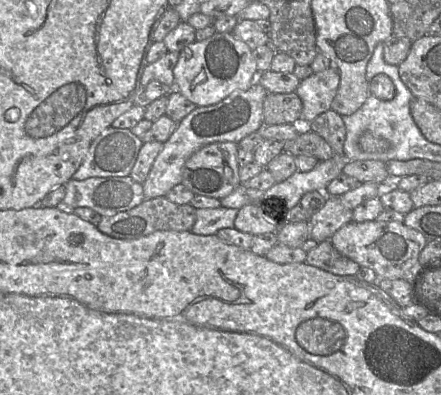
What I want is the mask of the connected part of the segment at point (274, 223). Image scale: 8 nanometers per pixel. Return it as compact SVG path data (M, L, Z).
M250 203L244 205L238 209L233 227L253 236L276 233L282 223L281 217L275 219L278 215L266 210L265 206Z

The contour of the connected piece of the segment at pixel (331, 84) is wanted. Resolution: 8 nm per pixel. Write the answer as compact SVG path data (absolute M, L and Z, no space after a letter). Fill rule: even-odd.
M332 66L300 81L295 91L302 101L298 121L300 128L304 128L304 124L308 125L318 115L330 110L339 83L339 74Z

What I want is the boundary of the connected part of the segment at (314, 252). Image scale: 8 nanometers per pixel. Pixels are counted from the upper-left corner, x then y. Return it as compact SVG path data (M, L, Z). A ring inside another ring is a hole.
M329 240L309 249L305 263L339 276L355 276L360 269L356 262L339 253Z

